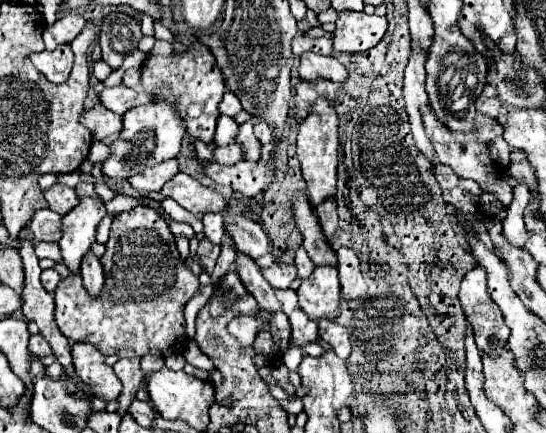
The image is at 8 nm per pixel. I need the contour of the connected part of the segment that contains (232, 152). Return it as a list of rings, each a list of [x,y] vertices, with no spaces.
[[[230,143],[226,147],[214,147],[214,161],[220,165],[234,165],[242,161],[242,149],[236,143]]]

